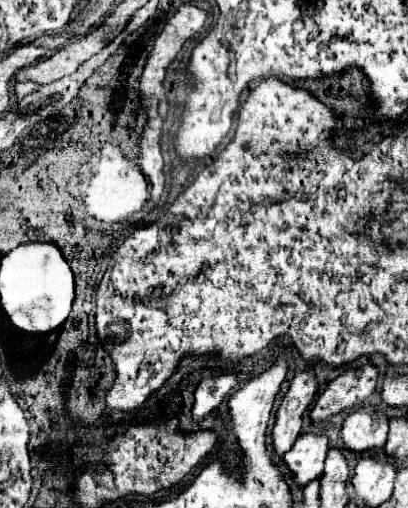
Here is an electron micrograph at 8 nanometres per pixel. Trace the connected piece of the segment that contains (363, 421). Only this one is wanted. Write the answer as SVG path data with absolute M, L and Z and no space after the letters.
M374 407L354 409L342 427L344 447L352 453L362 453L368 447L384 447L388 437L388 417Z

